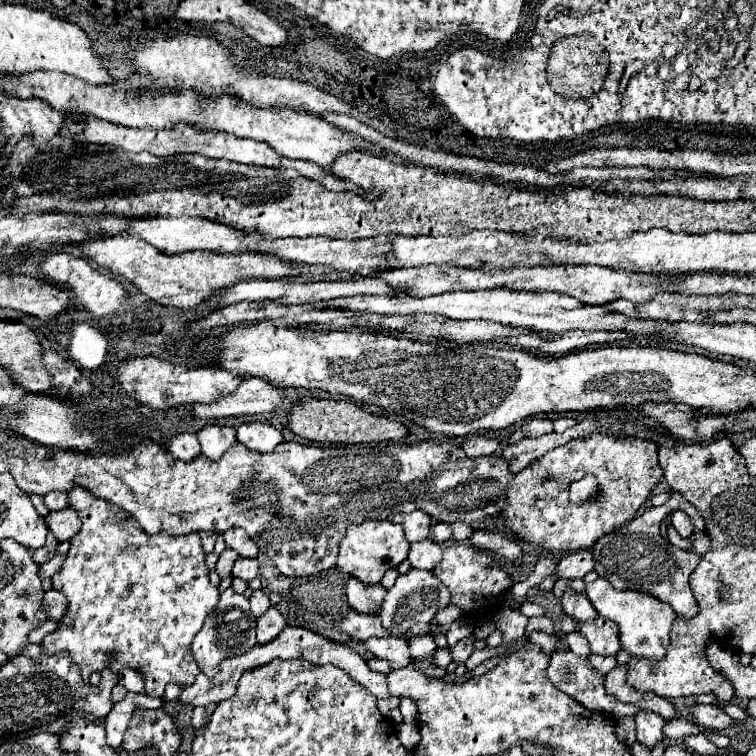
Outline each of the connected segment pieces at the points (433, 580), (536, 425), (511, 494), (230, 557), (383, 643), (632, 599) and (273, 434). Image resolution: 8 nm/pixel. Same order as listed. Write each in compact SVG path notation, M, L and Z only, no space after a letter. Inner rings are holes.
M411 569L405 575L399 575L395 585L387 591L387 597L383 601L383 607L379 609L381 623L385 627L407 627L417 623L429 623L439 609L445 609L451 605L451 591L441 583L441 579L435 577L435 573L425 569Z
M531 419L523 427L519 427L515 433L511 433L509 443L517 443L523 437L539 437L539 435L545 435L545 433L551 433L551 431L553 431L551 419Z
M595 433L545 453L513 475L501 517L505 527L517 533L521 541L543 547L551 555L591 549L601 535L611 533L637 515L661 477L663 471L657 463L657 445L653 441ZM583 475L597 479L597 493L585 503L575 505L567 495L569 485Z
M225 549L221 555L219 555L219 561L217 561L217 575L221 577L221 579L225 579L225 577L229 577L231 575L231 569L233 569L233 563L237 561L237 551L231 551L231 549Z
M371 639L367 641L367 649L379 657L389 661L391 669L401 669L407 663L411 663L411 655L409 655L409 647L405 639Z
M597 579L593 583L587 583L585 595L595 607L599 617L617 623L621 649L627 651L631 657L661 661L667 655L669 641L671 641L671 627L677 617L675 611L667 603L641 591L615 591L611 583L607 583L607 579Z
M243 423L239 425L239 441L253 451L267 453L283 443L283 433L269 423Z

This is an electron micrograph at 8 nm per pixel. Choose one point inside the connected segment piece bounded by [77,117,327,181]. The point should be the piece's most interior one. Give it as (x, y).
(182, 138)

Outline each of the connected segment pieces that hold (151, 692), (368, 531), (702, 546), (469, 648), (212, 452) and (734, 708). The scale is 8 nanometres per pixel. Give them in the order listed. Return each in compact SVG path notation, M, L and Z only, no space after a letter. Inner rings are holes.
M75 485L67 495L69 495L69 507L73 507L73 509L79 513L83 527L81 527L81 531L71 539L71 549L69 549L69 555L67 555L67 559L65 559L61 571L59 571L57 575L53 575L53 589L55 589L55 591L61 591L61 593L67 597L67 601L69 601L67 613L65 613L65 617L59 621L59 627L57 627L53 633L49 633L47 637L43 637L41 649L43 649L47 655L57 653L57 651L63 651L63 649L69 651L69 653L73 655L73 661L75 661L75 663L79 665L79 669L81 669L83 681L87 681L87 683L89 683L89 675L95 673L95 671L97 671L97 673L103 673L105 669L119 671L119 669L123 669L123 667L131 667L131 669L139 671L139 673L145 677L145 691L147 691L149 697L161 697L167 683L177 683L179 687L191 685L191 683L195 681L195 677L201 673L201 669L197 667L197 663L195 663L195 659L193 659L193 655L191 655L191 651L189 651L189 649L191 649L191 639L193 639L195 633L203 627L203 621L205 621L207 613L209 613L209 611L215 607L215 603L219 601L219 589L209 583L209 573L207 573L207 567L205 567L205 551L203 551L203 547L201 547L201 537L199 537L199 533L187 533L187 535L155 533L155 535L149 535L149 533L145 533L145 531L139 529L139 527L135 527L135 529L119 529L119 523L115 523L115 521L125 519L125 515L115 515L115 513L117 513L115 505L111 505L111 503L107 503L107 501L103 501L103 499L95 499L87 489L83 489L83 487L79 487L79 485Z
M363 521L347 529L347 535L339 545L337 567L365 585L375 585L381 581L385 571L395 569L403 559L407 559L407 553L409 553L409 543L403 537L401 523Z
M701 531L701 533L693 533L691 539L693 539L693 549L695 549L697 553L705 553L705 551L709 549L709 537L707 537L705 531Z
M467 637L467 639L463 639L463 641L459 641L457 645L453 645L453 647L449 647L449 653L451 653L451 661L455 663L455 665L463 665L467 659L469 659L469 655L473 653L473 637Z
M207 425L199 433L201 443L201 455L205 455L211 461L221 459L221 455L237 441L233 427L219 427L219 425Z
M731 702L719 704L718 706L721 707L721 709L723 709L723 711L725 711L735 722L742 722L747 717L744 710L735 704L731 704Z

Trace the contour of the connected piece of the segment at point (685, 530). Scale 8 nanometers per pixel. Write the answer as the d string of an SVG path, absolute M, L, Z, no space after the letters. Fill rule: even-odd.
M673 511L671 513L671 525L677 529L677 533L681 537L689 537L693 533L693 523L691 523L689 515L683 513L683 511Z

